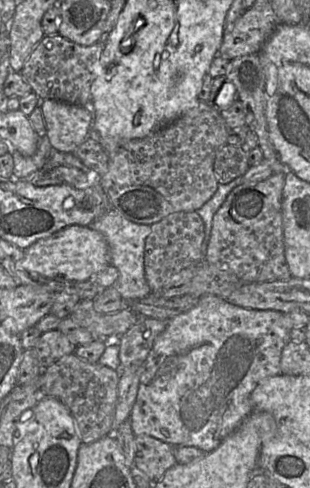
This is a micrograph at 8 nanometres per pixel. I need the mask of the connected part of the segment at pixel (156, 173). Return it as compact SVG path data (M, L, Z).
M200 101L196 107L189 110L187 113L185 113L181 118L179 118L175 122L155 131L151 135L142 139L129 140L129 139L115 138L115 137L101 137L96 131L94 131L91 128L89 137L97 141L108 154L109 158L108 170L104 175L101 176L100 185L110 201L111 208L117 210L121 215L123 215L125 218L134 223L144 224L149 226L158 223L165 217L174 213L192 212L199 210L206 202L208 202L213 197L219 185L214 173L214 161L217 151L222 146L227 144L227 137L229 131L229 128L227 127L220 112L221 111L217 110L210 103Z

